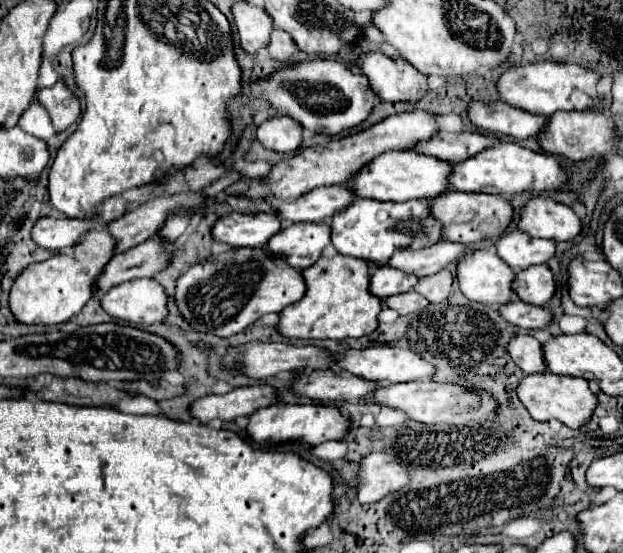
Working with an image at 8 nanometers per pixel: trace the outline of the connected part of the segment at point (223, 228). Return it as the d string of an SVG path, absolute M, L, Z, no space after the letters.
M227 213L219 217L211 229L213 241L231 247L263 247L273 233L281 229L273 213Z

